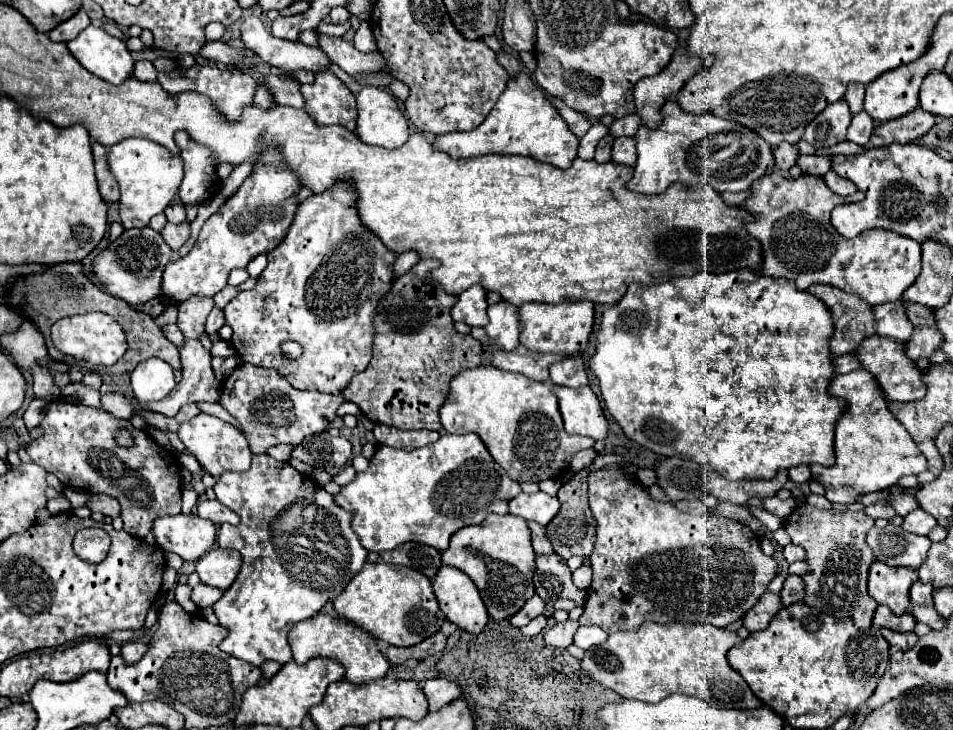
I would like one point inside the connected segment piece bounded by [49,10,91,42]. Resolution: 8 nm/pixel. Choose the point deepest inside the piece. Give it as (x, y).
(70, 28)

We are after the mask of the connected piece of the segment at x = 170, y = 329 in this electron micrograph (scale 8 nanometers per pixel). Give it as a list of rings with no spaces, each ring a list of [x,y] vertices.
[[[177,324],[163,326],[163,334],[165,334],[165,338],[167,338],[169,342],[173,342],[175,346],[181,346],[183,340],[185,340],[185,336],[183,336],[183,332],[177,328]]]

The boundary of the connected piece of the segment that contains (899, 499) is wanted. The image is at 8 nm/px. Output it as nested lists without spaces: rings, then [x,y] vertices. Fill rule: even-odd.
[[[889,494],[887,502],[897,510],[899,516],[907,516],[911,510],[917,508],[917,500],[913,494]]]

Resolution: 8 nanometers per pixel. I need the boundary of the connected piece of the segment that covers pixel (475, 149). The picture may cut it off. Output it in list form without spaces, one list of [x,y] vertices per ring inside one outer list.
[[[519,74],[509,78],[507,88],[501,92],[493,110],[487,114],[483,124],[469,132],[441,134],[435,138],[433,146],[441,152],[447,152],[451,158],[471,158],[481,154],[517,154],[529,156],[557,168],[569,168],[577,158],[579,138],[567,128],[565,120],[543,96],[541,88],[527,76]]]

